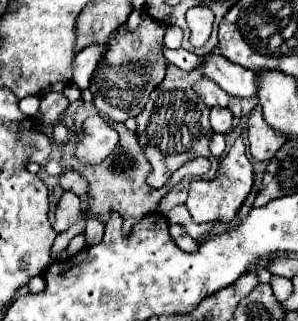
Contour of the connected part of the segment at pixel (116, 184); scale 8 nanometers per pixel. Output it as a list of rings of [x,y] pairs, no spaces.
[[[85,102],[85,104],[77,110],[77,114],[75,114],[75,134],[73,134],[73,138],[65,144],[65,152],[63,152],[65,158],[63,158],[63,164],[65,164],[65,168],[73,168],[73,170],[77,170],[79,174],[83,174],[83,176],[87,178],[87,182],[89,182],[89,192],[87,192],[87,194],[89,194],[89,210],[87,210],[87,214],[119,212],[119,214],[123,216],[123,235],[127,237],[135,222],[141,220],[145,214],[155,212],[159,200],[161,200],[167,192],[171,192],[183,178],[187,178],[187,176],[189,176],[189,178],[201,178],[203,174],[207,174],[207,170],[209,170],[209,160],[207,160],[207,158],[195,158],[195,160],[187,162],[185,166],[181,166],[181,168],[173,174],[173,178],[167,182],[167,186],[155,190],[155,188],[151,188],[151,186],[147,184],[149,162],[147,162],[147,158],[145,158],[145,154],[143,154],[143,148],[141,148],[139,142],[137,142],[135,132],[129,132],[123,124],[117,124],[117,122],[110,120],[110,126],[115,128],[117,134],[119,134],[119,146],[117,146],[117,150],[113,152],[113,156],[107,156],[107,158],[105,158],[103,162],[99,162],[99,164],[83,164],[83,162],[79,162],[79,160],[75,158],[75,146],[77,146],[77,142],[79,142],[79,136],[83,134],[83,122],[85,122],[85,118],[95,114],[96,107],[93,102]]]

